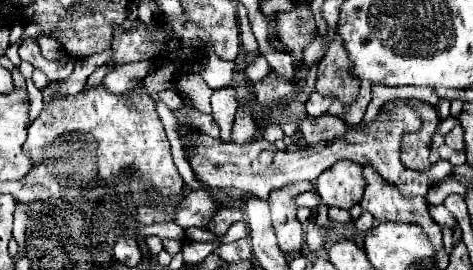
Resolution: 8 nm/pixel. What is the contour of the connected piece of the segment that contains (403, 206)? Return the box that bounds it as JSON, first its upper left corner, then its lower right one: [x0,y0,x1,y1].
[360,168,444,254]

